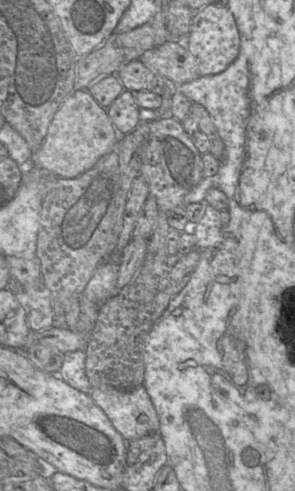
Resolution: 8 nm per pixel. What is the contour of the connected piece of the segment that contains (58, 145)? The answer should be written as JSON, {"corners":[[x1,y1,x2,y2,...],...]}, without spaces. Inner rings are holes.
{"corners":[[74,90,55,112,44,141,32,154,29,165,58,177,76,178,91,169,102,156,115,149,117,142,118,133,107,109,99,105,87,90]]}

